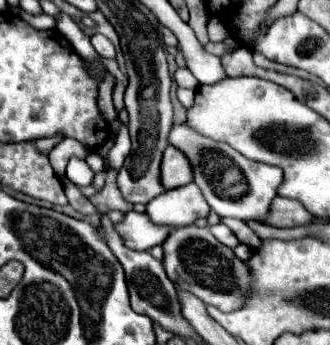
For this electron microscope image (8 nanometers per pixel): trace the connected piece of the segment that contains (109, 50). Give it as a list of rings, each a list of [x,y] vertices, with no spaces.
[[[93,34],[91,36],[91,44],[95,46],[95,50],[105,56],[105,58],[115,58],[115,48],[113,44],[109,42],[109,38],[105,38],[103,34]]]

